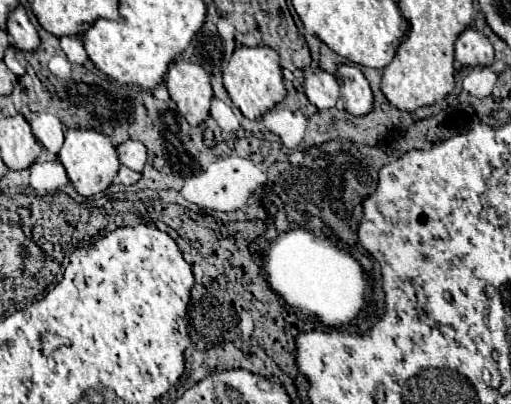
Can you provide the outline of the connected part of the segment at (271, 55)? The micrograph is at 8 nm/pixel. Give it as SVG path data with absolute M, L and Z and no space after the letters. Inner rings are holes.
M237 46L227 67L223 69L223 85L233 105L239 107L247 119L259 119L271 107L281 103L287 95L281 65L279 65L279 55L271 47Z

